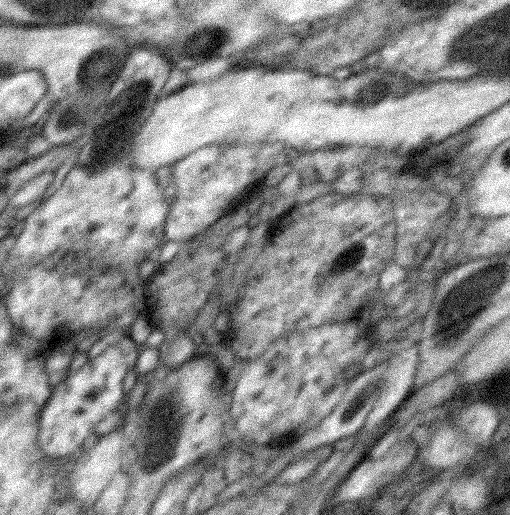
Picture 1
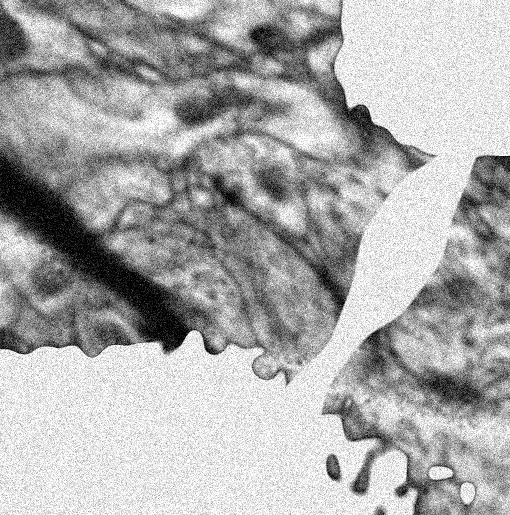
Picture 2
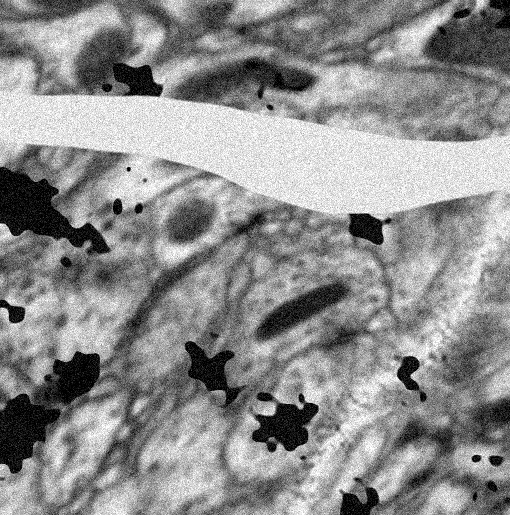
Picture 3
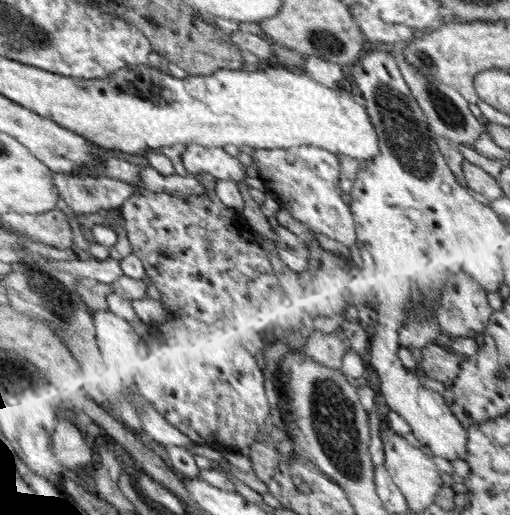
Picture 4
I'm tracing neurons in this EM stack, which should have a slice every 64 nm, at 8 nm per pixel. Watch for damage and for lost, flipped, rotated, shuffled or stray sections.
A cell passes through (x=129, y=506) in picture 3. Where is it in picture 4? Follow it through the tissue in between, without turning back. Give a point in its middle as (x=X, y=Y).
(x=415, y=476)

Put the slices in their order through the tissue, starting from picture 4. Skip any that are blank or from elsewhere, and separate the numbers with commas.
4, 1, 2, 3

